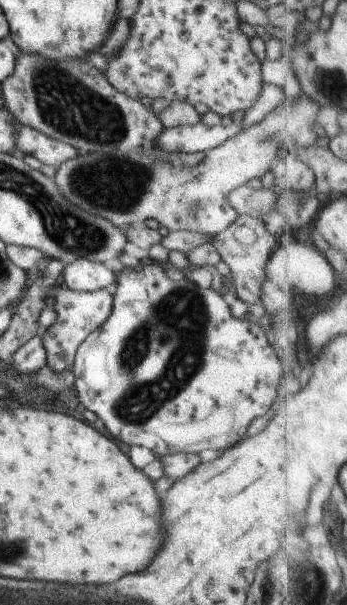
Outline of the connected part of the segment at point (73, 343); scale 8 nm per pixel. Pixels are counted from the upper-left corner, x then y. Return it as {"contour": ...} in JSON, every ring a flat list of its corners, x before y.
{"contour":[[58,288,52,292,54,322,41,330,41,345,45,352,45,365,53,373,70,371,78,345,108,318,111,309,112,290,98,289,90,292]]}

